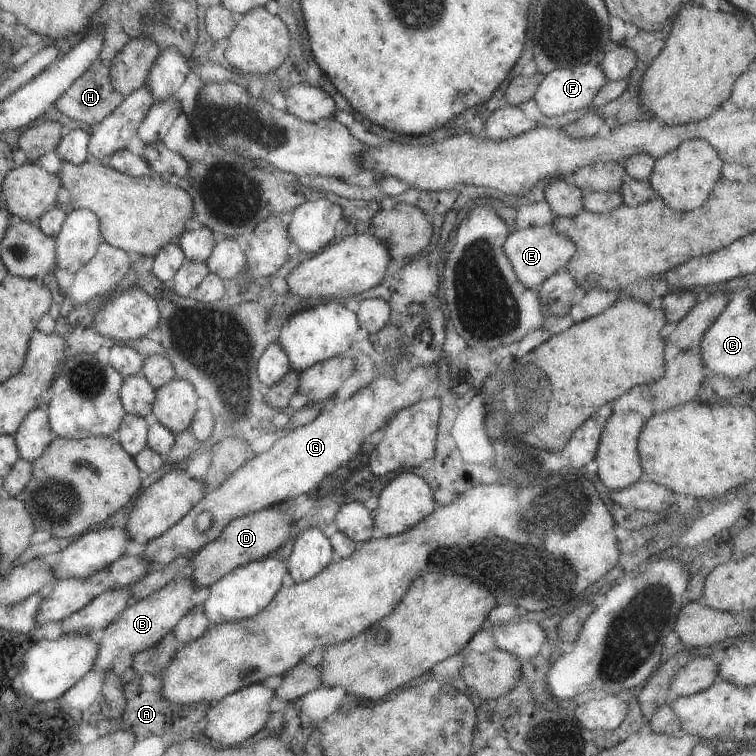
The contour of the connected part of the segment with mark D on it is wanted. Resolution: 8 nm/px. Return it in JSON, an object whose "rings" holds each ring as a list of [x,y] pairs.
{"rings":[[[283,502],[229,521],[225,528],[221,530],[219,536],[216,536],[191,556],[193,566],[191,566],[189,576],[186,576],[186,578],[189,578],[189,582],[198,590],[204,590],[234,568],[274,554],[279,546],[287,542],[287,538],[294,532],[291,530],[291,526],[295,522],[291,522],[285,516],[283,510],[287,510],[287,508],[283,508],[281,504]]]}

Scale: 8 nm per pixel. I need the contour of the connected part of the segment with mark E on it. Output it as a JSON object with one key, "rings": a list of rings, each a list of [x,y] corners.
{"rings":[[[550,224],[528,226],[524,229],[512,229],[501,246],[509,266],[513,269],[517,282],[525,288],[536,290],[539,284],[557,270],[566,266],[567,260],[575,252],[571,240],[557,234]]]}

